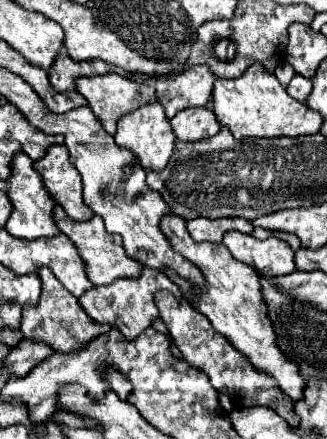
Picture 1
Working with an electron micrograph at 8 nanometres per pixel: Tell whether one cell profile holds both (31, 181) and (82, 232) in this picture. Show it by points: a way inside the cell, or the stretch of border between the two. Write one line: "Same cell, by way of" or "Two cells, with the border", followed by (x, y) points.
Two cells, with the border (58, 204), (57, 207), (55, 207), (54, 216), (55, 221), (57, 222), (59, 229), (61, 230), (61, 234)

